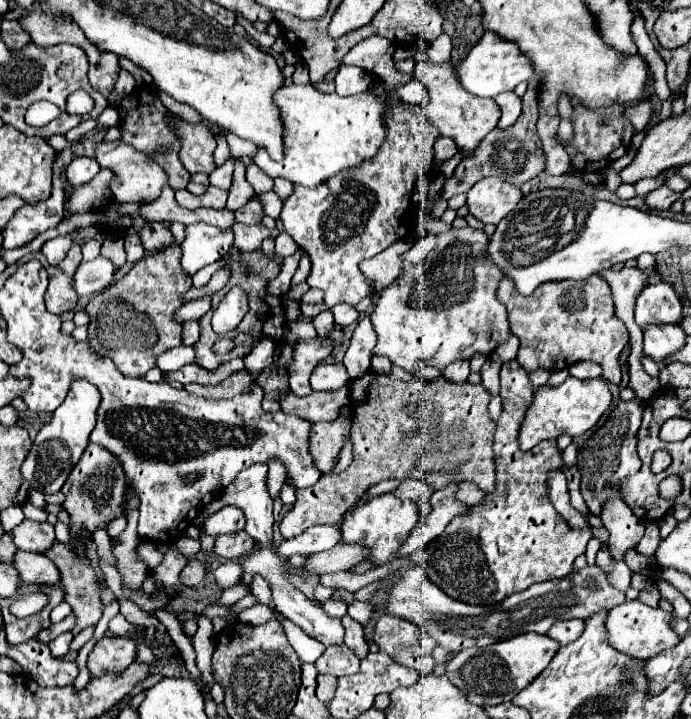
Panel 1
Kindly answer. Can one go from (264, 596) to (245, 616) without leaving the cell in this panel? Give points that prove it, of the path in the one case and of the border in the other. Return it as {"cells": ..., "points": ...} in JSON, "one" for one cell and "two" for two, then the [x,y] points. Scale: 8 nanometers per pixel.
{"cells":"two","points":[[257,602],[259,603],[259,605],[267,605],[267,607],[274,611]]}

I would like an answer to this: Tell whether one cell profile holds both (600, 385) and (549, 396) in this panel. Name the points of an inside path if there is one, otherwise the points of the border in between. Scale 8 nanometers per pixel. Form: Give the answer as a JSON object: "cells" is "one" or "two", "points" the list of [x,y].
{"cells":"one","points":[[573,400]]}

